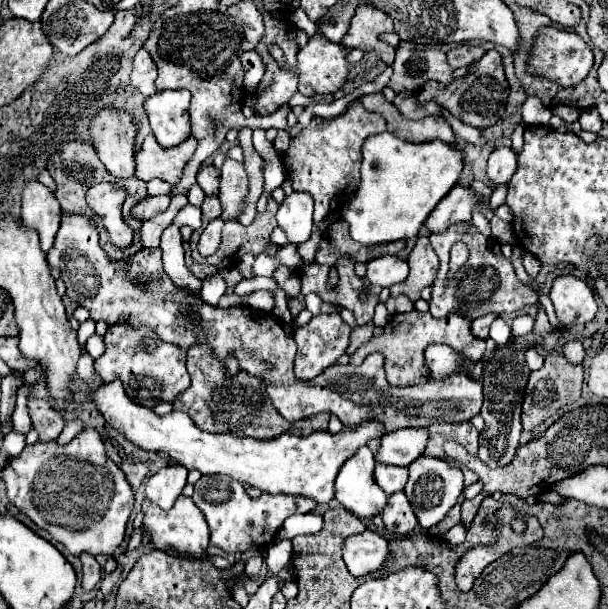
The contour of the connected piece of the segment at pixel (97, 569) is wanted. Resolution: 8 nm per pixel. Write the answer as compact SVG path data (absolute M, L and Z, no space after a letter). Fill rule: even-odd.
M82 553L80 561L82 561L82 567L84 567L82 589L84 591L92 591L96 587L96 583L102 579L102 567L98 565L98 561L90 553Z

